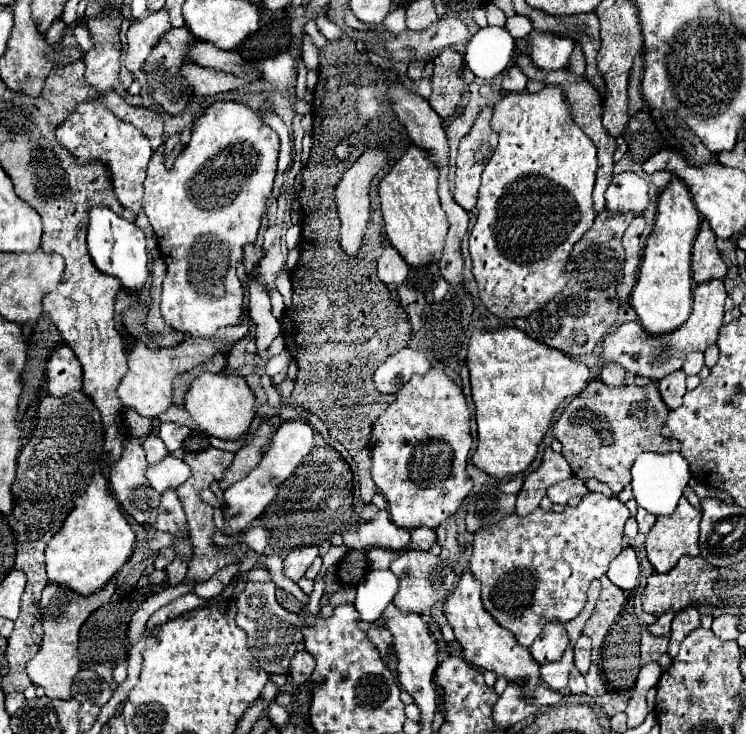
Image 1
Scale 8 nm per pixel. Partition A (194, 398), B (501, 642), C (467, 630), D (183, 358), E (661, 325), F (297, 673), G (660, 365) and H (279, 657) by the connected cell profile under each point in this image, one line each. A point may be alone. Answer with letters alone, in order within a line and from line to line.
A
B C
D
E
F
G
H

